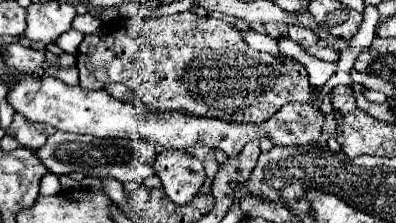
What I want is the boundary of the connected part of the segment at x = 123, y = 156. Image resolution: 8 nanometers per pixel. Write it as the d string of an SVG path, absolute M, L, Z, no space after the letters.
M57 131L55 135L47 139L45 147L37 151L37 157L55 175L69 175L69 173L81 171L91 177L113 177L121 183L127 183L127 181L141 183L143 179L155 175L155 169L153 169L155 155L157 155L155 145L145 143L145 141L95 139L89 135L77 135L77 133L67 133L67 131Z

